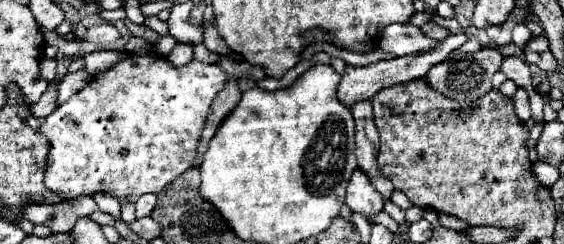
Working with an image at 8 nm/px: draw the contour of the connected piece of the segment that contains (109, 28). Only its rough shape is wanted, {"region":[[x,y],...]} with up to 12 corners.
{"region":[[114,24],[88,28],[86,40],[106,44],[118,40]]}

